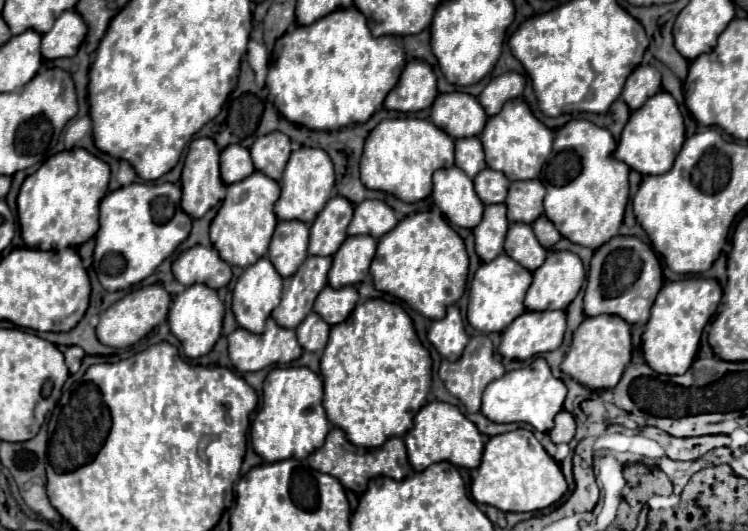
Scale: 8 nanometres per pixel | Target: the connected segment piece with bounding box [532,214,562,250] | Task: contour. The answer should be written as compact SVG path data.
M544 214L532 224L532 228L534 228L534 234L536 234L538 242L540 242L546 250L550 250L550 248L562 238L560 232L554 228L554 224L550 224L550 220L546 220Z

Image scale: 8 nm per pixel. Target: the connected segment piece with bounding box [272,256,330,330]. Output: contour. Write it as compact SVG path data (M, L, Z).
M308 256L302 268L284 280L282 302L274 308L272 318L282 328L298 328L298 324L312 312L318 292L326 286L326 272L330 270L330 256Z

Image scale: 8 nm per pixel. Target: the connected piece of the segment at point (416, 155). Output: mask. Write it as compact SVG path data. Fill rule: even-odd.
M394 118L394 120L382 120L366 138L360 162L360 178L362 184L370 190L382 190L388 194L394 194L402 202L418 202L430 196L432 192L432 174L440 168L452 168L454 166L454 138L446 136L440 128L434 128L428 120L420 118Z

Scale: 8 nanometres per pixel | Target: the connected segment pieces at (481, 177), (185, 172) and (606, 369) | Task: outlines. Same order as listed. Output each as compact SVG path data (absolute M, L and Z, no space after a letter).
M486 168L474 178L474 186L476 186L478 198L484 204L502 204L508 194L510 180L502 172L494 172Z
M198 138L190 142L190 150L186 154L180 178L182 188L180 208L194 220L202 218L210 208L214 208L226 196L226 184L222 184L222 178L220 178L218 158L220 158L220 150L214 144L214 140Z
M594 316L584 318L584 322L574 330L572 346L566 358L560 364L560 370L572 376L576 382L586 386L588 390L604 390L614 388L624 374L626 364L630 362L630 326L620 316Z

